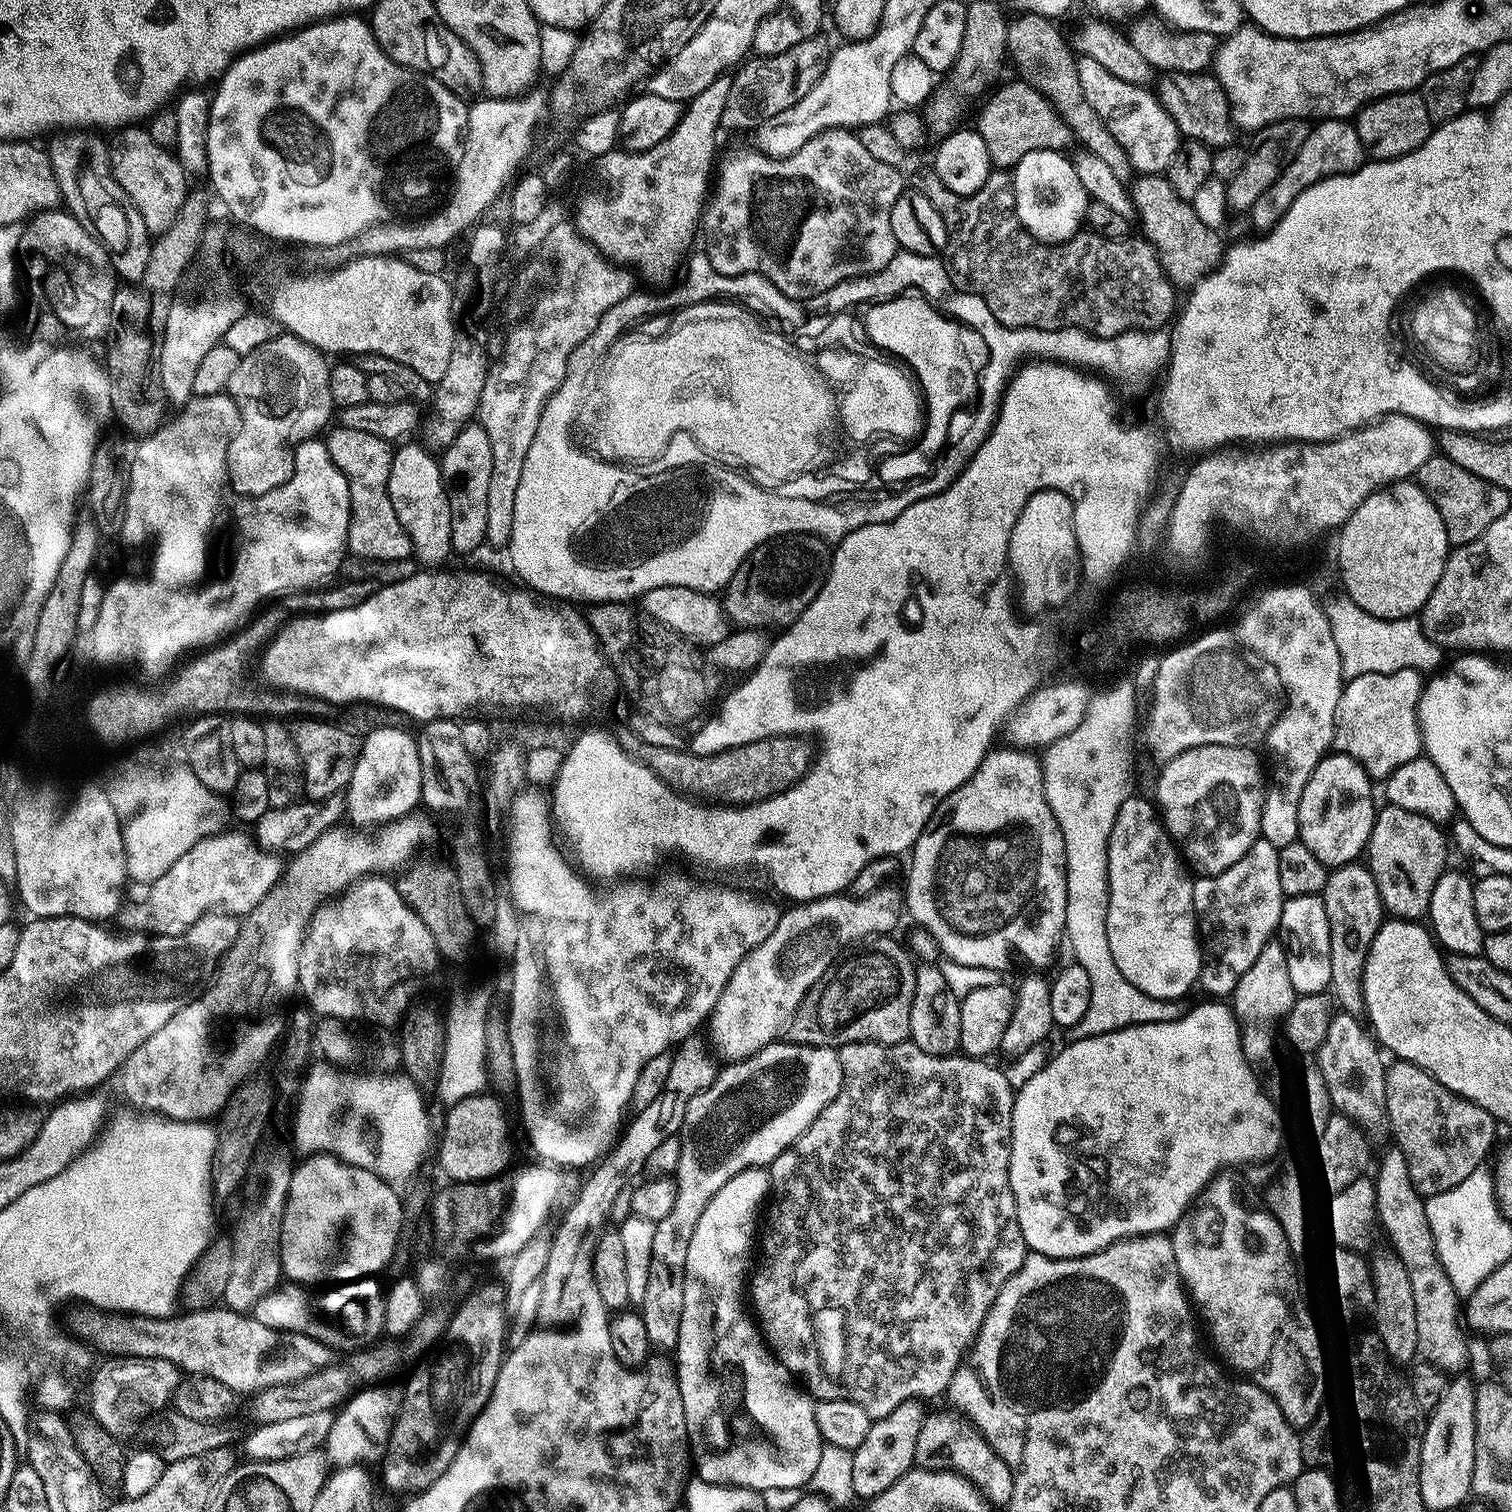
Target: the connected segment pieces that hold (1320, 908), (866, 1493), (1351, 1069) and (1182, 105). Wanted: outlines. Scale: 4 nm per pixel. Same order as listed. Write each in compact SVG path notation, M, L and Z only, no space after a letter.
M1290 896L1285 899L1279 931L1288 949L1290 982L1297 996L1325 991L1331 985L1330 922L1326 922L1326 906L1320 896Z
M919 1399L907 1400L902 1406L894 1406L886 1418L871 1421L865 1441L853 1451L853 1494L856 1498L871 1502L878 1494L890 1490L898 1478L912 1471L916 1463L914 1445L926 1415L926 1408L920 1404L923 1403Z
M1340 1010L1333 1015L1330 1030L1326 1030L1326 1042L1322 1042L1319 1050L1320 1064L1324 1069L1334 1098L1335 1105L1344 1114L1356 1114L1352 1112L1380 1112L1389 1107L1386 1096L1386 1078L1388 1069L1386 1060L1380 1057L1382 1048L1374 1039L1373 1033L1367 1027L1364 1028L1355 1020L1353 1013L1348 1010Z
M1178 72L1174 78L1164 78L1154 95L1161 106L1174 118L1181 137L1197 140L1215 150L1233 143L1234 125L1232 107L1228 105L1228 95L1215 75L1204 72Z

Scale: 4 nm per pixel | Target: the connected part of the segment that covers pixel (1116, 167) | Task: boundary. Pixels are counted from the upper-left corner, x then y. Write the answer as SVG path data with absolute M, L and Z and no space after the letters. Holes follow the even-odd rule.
M1021 13L1016 20L1012 20L1008 26L1008 51L1007 55L1016 63L1019 79L1025 80L1032 88L1037 88L1046 99L1052 104L1052 108L1060 117L1062 122L1071 130L1073 137L1077 141L1081 140L1083 147L1089 152L1093 152L1106 166L1118 174L1118 178L1127 181L1133 175L1134 169L1126 150L1114 142L1114 134L1106 130L1102 118L1086 102L1086 94L1082 90L1082 82L1078 82L1078 70L1076 69L1077 57L1074 49L1059 32L1057 24L1051 17L1044 15L1030 15ZM1128 175L1130 175L1128 177Z

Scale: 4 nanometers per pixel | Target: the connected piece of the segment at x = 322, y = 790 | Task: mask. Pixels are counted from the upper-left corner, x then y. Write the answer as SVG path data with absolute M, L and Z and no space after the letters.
M304 718L300 720L302 722L297 728L293 727L291 729L292 741L296 743L300 767L304 774L303 795L310 800L324 800L327 796L343 793L354 774L356 759L360 757L361 741L351 731L348 731L349 733L343 732L342 729L335 728L332 724L327 724L326 720L324 718Z

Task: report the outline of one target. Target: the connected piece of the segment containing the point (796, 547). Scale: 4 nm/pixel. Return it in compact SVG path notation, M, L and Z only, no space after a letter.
M789 534L768 540L752 551L746 571L734 573L723 589L724 611L733 625L742 628L766 630L770 624L792 624L814 602L831 566L829 545L815 534Z

